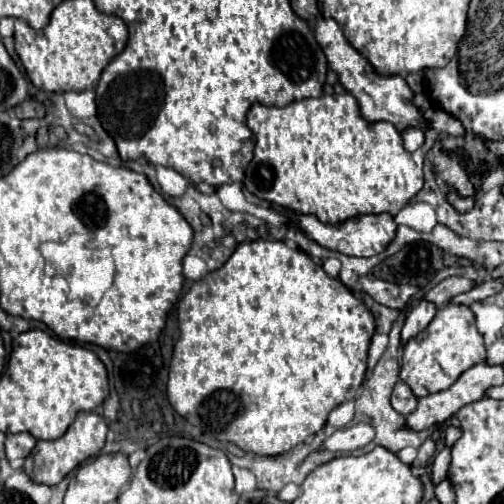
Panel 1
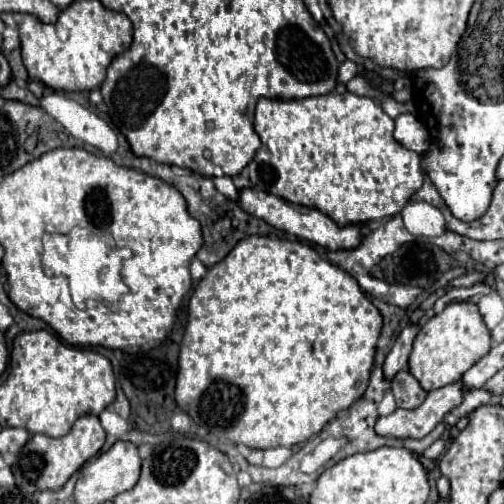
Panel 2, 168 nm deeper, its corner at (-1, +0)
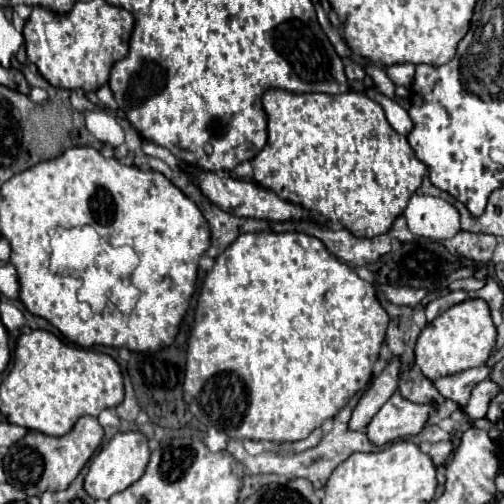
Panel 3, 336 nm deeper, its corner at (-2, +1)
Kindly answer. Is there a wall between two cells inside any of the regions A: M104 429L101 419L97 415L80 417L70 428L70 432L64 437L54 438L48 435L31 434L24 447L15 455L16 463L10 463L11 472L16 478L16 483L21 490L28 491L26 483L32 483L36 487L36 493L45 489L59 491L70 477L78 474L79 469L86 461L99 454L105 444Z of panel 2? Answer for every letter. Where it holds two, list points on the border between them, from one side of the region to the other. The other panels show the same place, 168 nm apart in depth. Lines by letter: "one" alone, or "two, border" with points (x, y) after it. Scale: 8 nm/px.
A: one

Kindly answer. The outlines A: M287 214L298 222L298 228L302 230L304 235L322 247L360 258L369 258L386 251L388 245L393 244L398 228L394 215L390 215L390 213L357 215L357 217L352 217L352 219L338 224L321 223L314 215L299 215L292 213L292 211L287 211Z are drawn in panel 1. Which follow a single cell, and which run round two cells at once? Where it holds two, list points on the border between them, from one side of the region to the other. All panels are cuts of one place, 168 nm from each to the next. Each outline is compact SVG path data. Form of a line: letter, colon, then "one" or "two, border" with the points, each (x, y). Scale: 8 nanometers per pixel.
A: one

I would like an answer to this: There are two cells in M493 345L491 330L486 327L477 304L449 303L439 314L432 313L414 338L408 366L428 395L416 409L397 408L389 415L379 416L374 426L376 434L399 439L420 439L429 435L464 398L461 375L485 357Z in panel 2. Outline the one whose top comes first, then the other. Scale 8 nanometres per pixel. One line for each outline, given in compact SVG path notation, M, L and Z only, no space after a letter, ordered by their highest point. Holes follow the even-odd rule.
M449 303L439 314L432 313L426 325L419 328L409 355L408 370L425 391L433 391L461 380L461 375L485 357L493 345L491 330L486 327L477 304Z
M461 380L433 389L416 409L397 408L393 413L379 416L374 430L377 435L391 438L420 439L426 437L443 422L444 416L460 405L464 398Z

